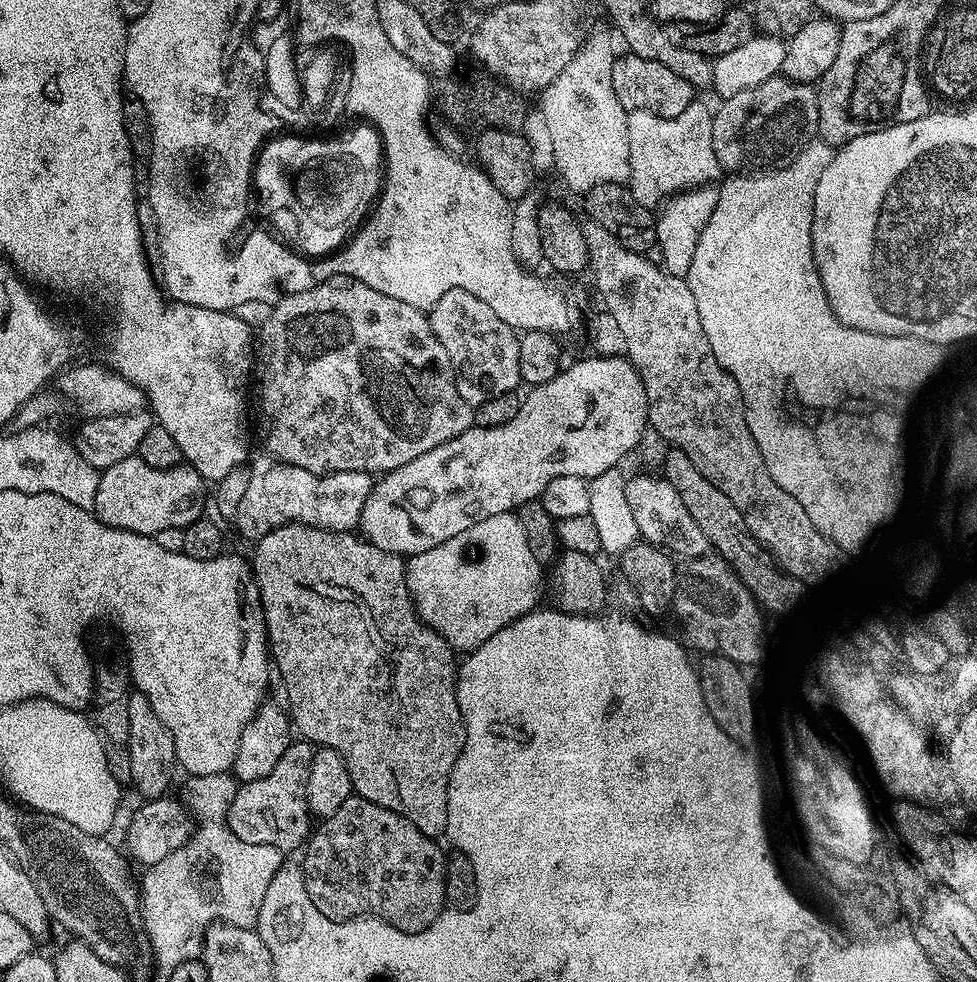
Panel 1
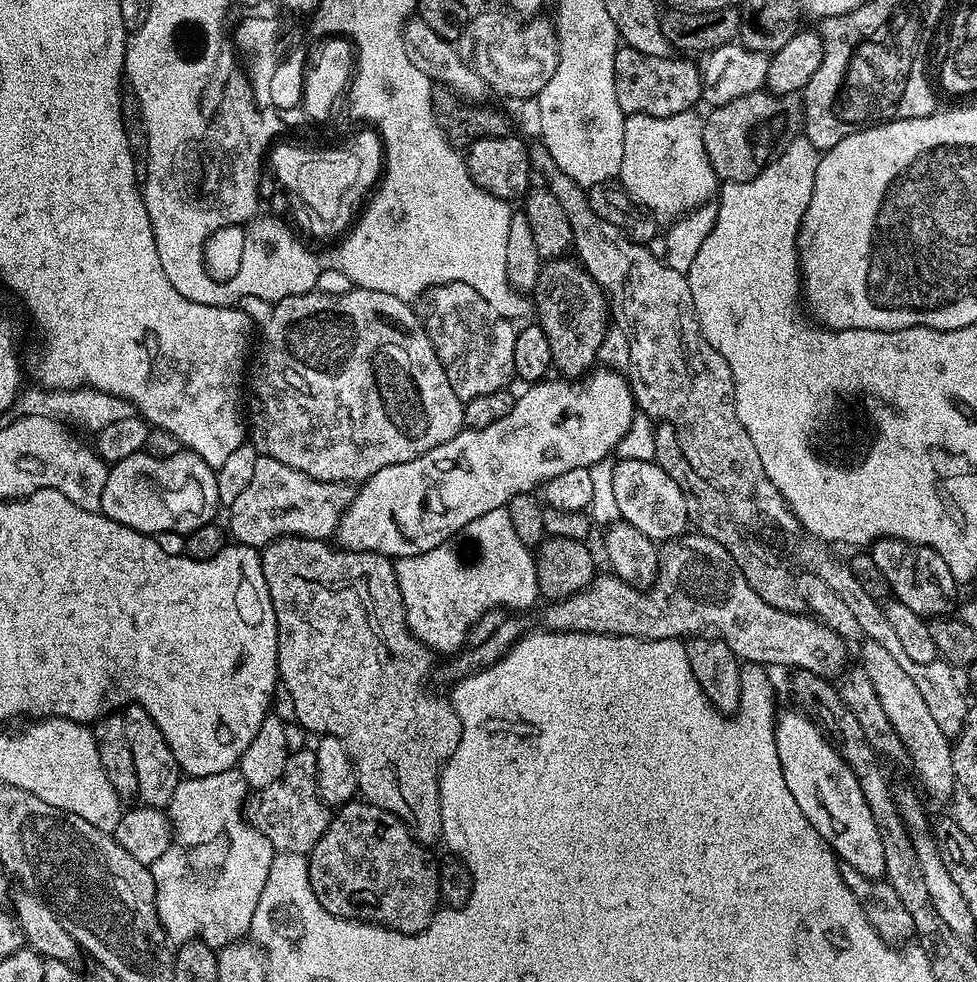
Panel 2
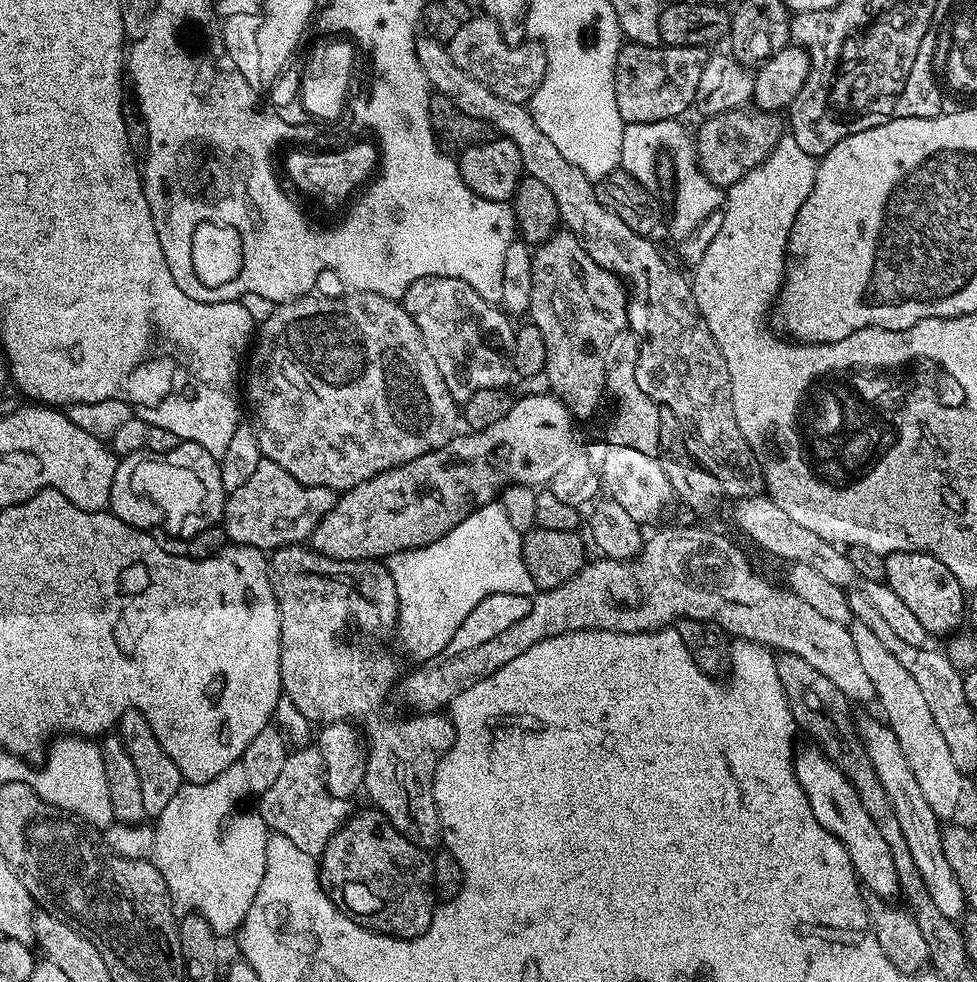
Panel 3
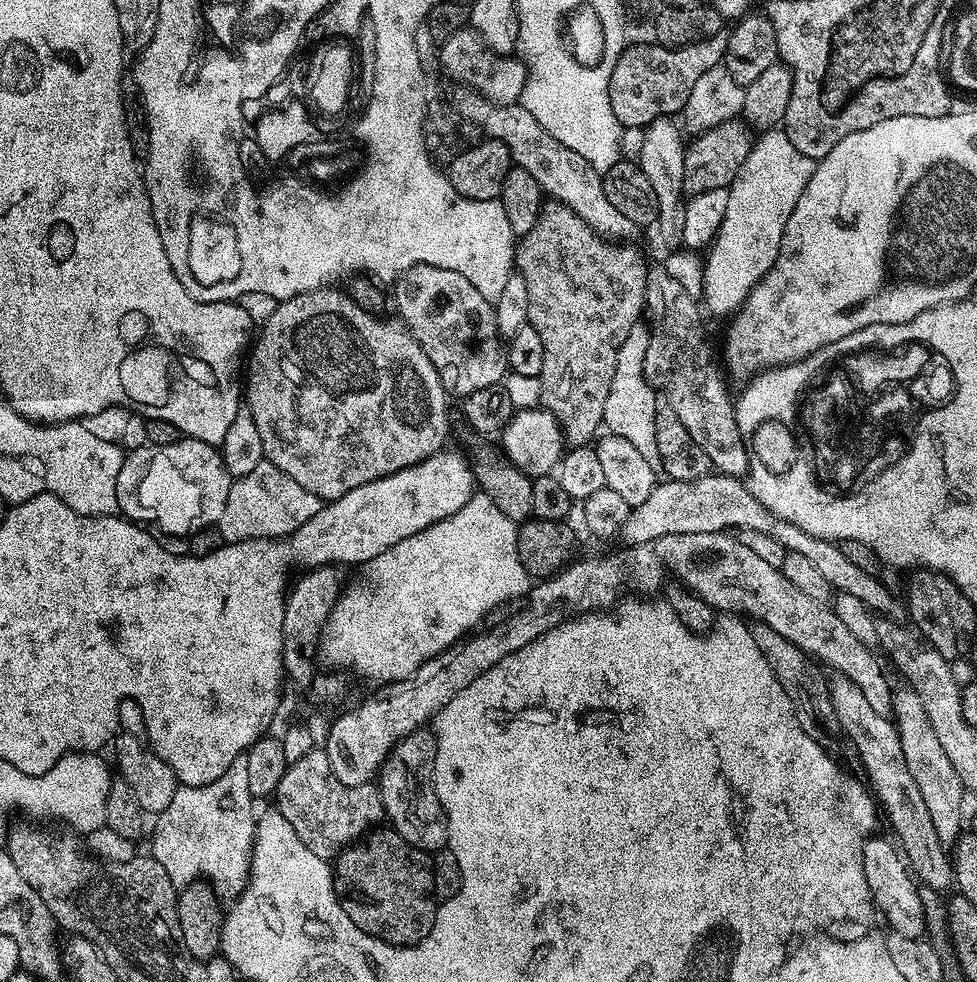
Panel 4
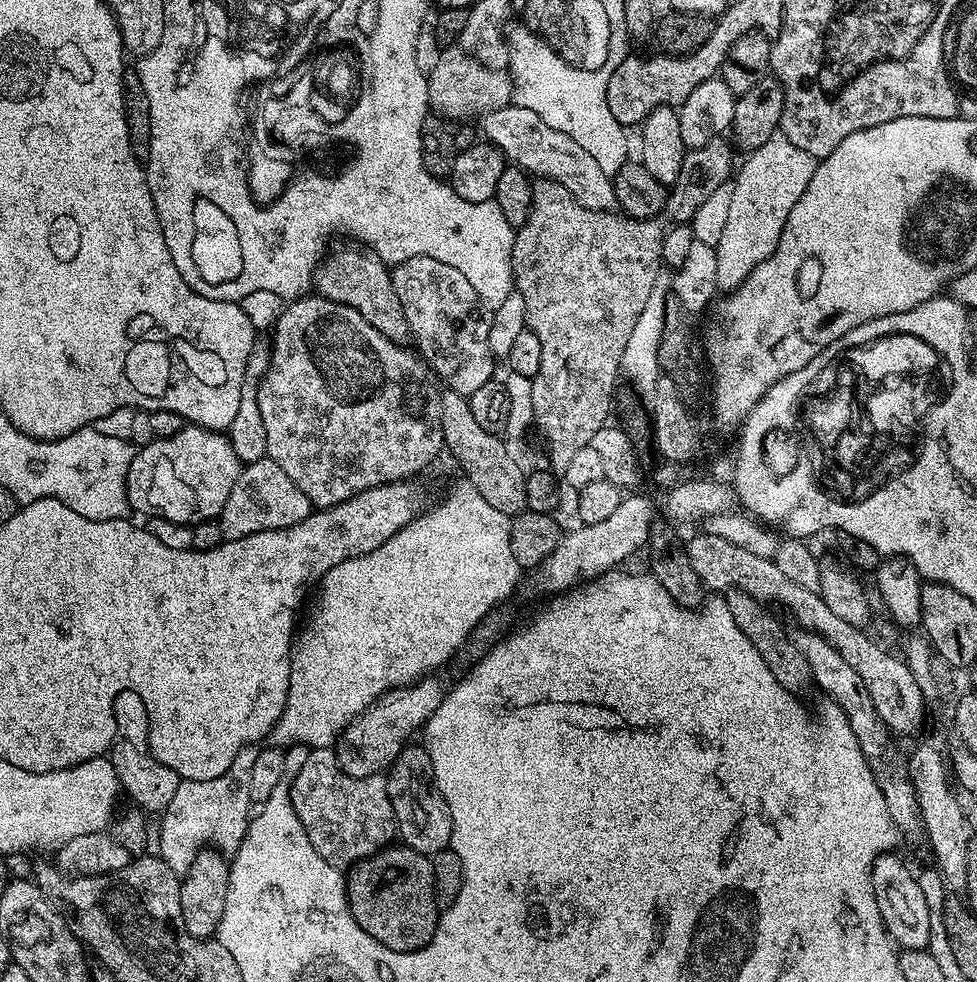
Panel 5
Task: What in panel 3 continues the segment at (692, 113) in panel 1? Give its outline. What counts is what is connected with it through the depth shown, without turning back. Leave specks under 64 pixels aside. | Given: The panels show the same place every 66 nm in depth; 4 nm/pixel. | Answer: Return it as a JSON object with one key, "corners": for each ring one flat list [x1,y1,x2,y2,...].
{"corners":[[679,119,663,120,662,122,638,122,637,124,625,124,622,130,622,154,620,155,620,168,626,174,630,174,638,181,639,184,645,187,651,187,652,182,656,182,658,178,658,159,656,155,659,154,660,148,665,148,668,151,667,159,670,161,673,171,673,181,676,188,674,190,674,200,672,202,672,216,670,218,670,234,675,239,675,243,684,242,685,239,693,235,695,229,712,215,716,210,723,207,724,197,726,195,725,189,718,187,716,184,704,178,702,170,696,161,696,145,694,143,694,136,691,131,680,125]]}

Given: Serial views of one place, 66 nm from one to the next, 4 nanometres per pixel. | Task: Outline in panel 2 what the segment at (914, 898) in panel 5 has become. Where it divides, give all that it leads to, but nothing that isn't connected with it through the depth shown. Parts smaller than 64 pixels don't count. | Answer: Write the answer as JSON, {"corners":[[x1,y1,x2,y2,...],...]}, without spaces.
{"corners":[[781,711,776,718,776,745,782,762,782,778,786,778,786,787,794,794,794,802,798,802,802,814,806,814,806,822,818,830,820,837,847,867,871,880,881,879,886,870,886,858,882,855,878,826,874,826,870,806,866,806,866,798,862,798,858,778,854,778,850,766,836,753,831,739,803,712]]}

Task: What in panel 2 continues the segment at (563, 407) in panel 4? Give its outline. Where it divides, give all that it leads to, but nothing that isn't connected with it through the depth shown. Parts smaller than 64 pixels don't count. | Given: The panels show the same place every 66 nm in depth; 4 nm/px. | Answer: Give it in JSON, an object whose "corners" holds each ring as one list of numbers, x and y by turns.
{"corners":[[575,259,547,261,534,289,534,312,540,315,540,329,550,338,555,371,564,378,580,378,593,371,599,347,610,329,610,301,600,283]]}

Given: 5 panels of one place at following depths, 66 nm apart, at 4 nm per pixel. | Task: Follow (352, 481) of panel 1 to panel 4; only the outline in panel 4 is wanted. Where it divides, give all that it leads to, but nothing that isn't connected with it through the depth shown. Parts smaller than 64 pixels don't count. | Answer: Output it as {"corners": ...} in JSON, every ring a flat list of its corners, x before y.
{"corners":[[264,459,254,466,254,470,250,470,250,474,233,479,218,527,225,544,287,538,298,530,298,526,306,526,321,506,322,501,310,494,306,486,294,482,290,474,282,474,278,466]]}

